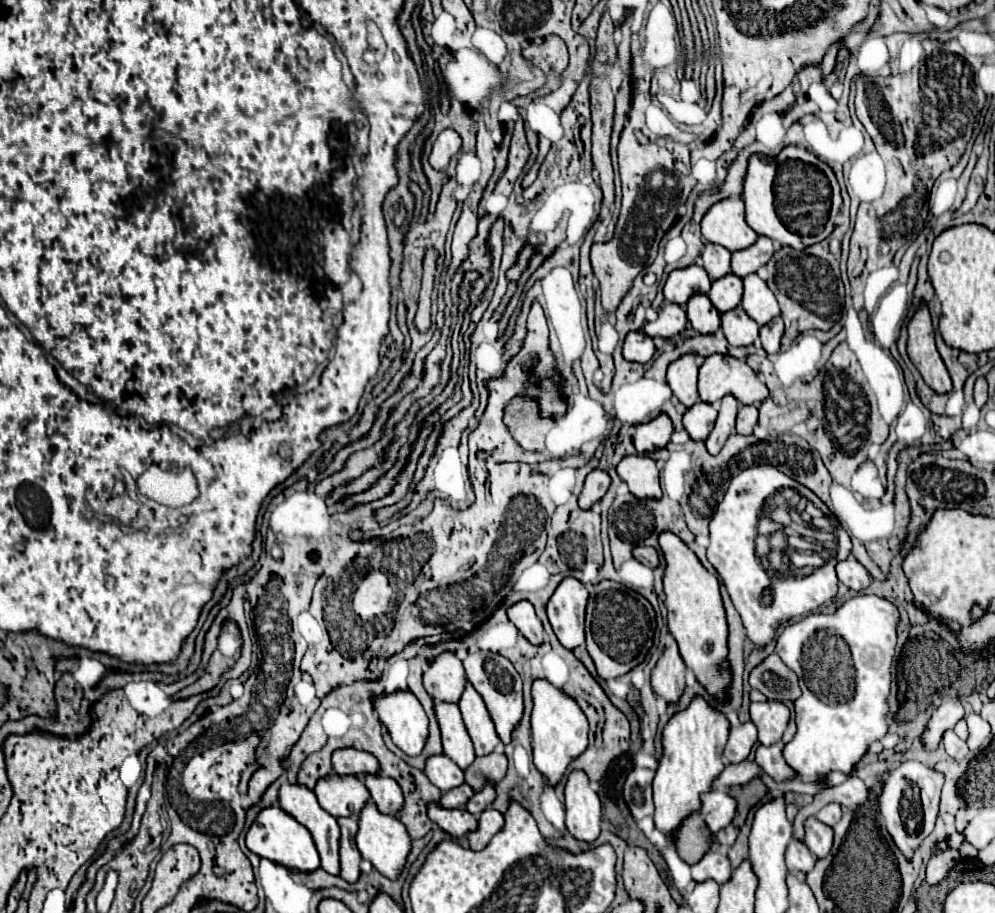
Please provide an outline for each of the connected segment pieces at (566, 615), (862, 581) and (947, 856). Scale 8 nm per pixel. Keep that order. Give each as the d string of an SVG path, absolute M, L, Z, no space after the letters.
M568 576L548 602L548 620L558 636L560 644L574 650L584 644L584 614L588 604L586 586Z
M850 556L850 558L844 560L844 562L838 562L836 572L838 572L838 580L840 580L842 584L846 584L846 586L848 586L850 590L854 590L854 592L866 590L866 588L870 586L870 582L872 582L868 570L866 570L854 556Z
M952 846L942 848L936 856L932 856L932 860L926 866L926 882L928 884L938 884L940 880L944 880L948 876L948 872L956 866L956 862L960 860L958 850Z

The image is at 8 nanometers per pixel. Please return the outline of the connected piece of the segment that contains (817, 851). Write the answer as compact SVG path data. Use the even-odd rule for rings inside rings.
M810 816L804 826L806 826L804 844L808 846L808 850L814 854L814 858L826 858L832 848L832 838L834 838L832 828L822 824L814 816Z

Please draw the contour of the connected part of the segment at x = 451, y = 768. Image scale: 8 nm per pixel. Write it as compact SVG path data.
M444 754L428 758L426 776L442 792L464 784L464 772L454 762L450 762L450 758L446 758Z

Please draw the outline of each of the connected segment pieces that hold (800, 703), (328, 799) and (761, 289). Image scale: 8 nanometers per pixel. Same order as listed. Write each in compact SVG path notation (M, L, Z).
M862 594L862 596L856 596L852 600L848 600L842 608L838 608L834 614L810 614L802 620L798 620L796 624L788 626L780 638L778 638L778 644L776 644L776 654L782 658L782 662L794 670L800 678L800 686L802 686L802 698L798 698L794 702L794 712L796 712L796 724L798 724L798 732L796 736L784 746L784 758L788 762L788 766L792 766L800 778L804 782L814 782L818 774L828 774L828 772L834 772L834 770L840 770L840 772L852 772L852 768L862 760L862 756L866 754L868 746L874 742L874 740L880 740L886 736L888 728L890 728L890 710L888 710L888 696L890 696L890 688L892 688L892 662L894 662L894 656L896 656L896 628L898 628L898 622L900 622L900 612L898 608L884 600L884 598L878 598L878 596L872 596L872 594Z
M334 772L318 780L314 794L318 804L334 818L346 816L354 820L360 816L370 798L370 792L360 778L338 778Z
M750 274L750 278L744 278L742 308L760 326L766 326L772 318L780 314L780 308L772 290L758 274Z

